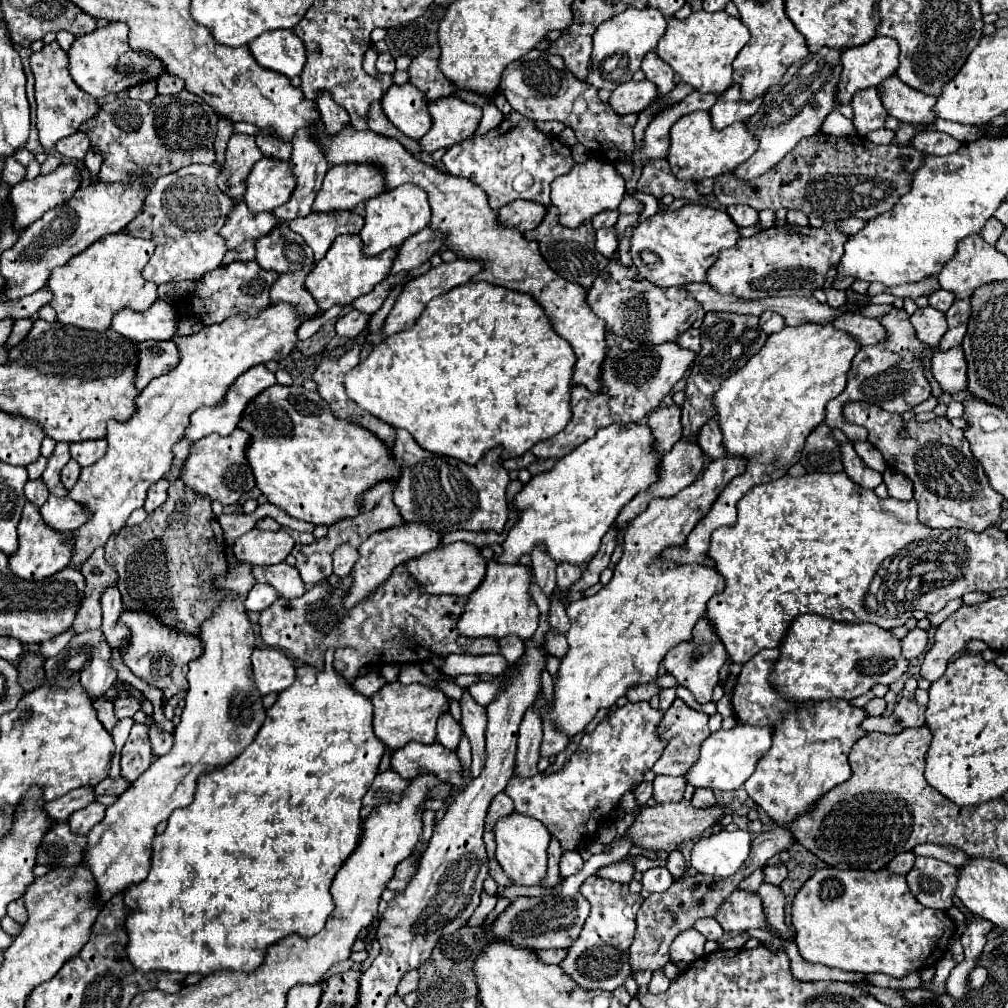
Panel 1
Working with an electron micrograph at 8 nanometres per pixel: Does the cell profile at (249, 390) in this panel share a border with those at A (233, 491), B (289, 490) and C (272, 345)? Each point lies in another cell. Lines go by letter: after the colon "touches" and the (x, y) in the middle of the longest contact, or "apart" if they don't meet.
A: touches (215, 433)
B: touches (250, 400)
C: touches (222, 398)

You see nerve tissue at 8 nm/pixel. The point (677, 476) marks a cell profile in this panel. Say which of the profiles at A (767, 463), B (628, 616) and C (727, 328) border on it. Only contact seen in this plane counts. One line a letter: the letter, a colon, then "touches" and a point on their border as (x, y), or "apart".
A: apart
B: touches (666, 496)
C: touches (688, 440)

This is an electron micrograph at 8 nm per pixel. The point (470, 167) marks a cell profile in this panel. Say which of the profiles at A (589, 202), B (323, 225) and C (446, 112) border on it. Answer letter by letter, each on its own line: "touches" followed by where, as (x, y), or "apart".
A: touches (555, 178)
B: apart
C: touches (461, 140)

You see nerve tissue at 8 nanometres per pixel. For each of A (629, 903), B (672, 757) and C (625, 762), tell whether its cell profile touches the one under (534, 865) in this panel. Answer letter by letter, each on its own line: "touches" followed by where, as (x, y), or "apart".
A: apart
B: apart
C: touches (537, 820)

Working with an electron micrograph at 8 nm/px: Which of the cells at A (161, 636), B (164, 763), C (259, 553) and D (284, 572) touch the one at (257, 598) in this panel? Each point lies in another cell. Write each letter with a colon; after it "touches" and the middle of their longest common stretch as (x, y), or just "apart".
A: apart
B: touches (245, 597)
C: apart
D: touches (270, 586)

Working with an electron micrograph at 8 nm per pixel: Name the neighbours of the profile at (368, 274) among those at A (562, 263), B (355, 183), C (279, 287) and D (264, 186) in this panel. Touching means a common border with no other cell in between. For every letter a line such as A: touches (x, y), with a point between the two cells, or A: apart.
A: apart
B: apart
C: touches (309, 291)
D: apart

